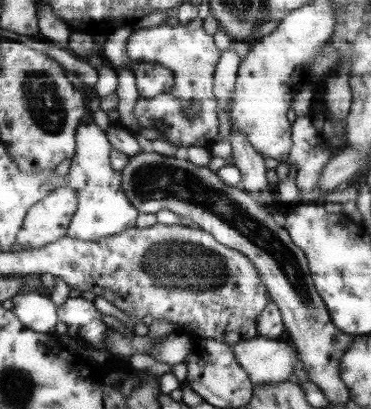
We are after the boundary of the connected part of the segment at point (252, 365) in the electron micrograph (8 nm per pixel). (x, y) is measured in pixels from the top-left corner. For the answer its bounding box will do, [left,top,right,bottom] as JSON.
[229,336,299,386]

